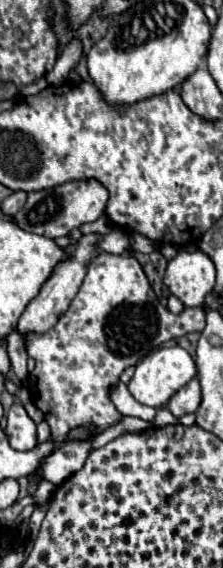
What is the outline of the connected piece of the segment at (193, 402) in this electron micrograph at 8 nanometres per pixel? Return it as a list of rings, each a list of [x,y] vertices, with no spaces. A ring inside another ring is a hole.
[[[194,377],[188,385],[184,385],[168,403],[168,409],[176,415],[176,417],[182,417],[186,413],[194,413],[198,407],[200,407],[200,399],[202,399],[202,393],[200,393],[200,381],[198,377]]]

